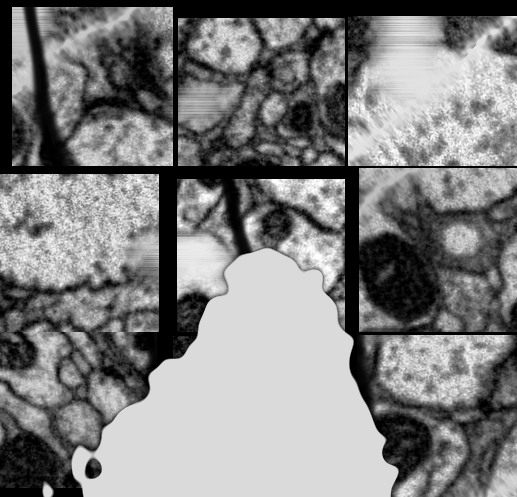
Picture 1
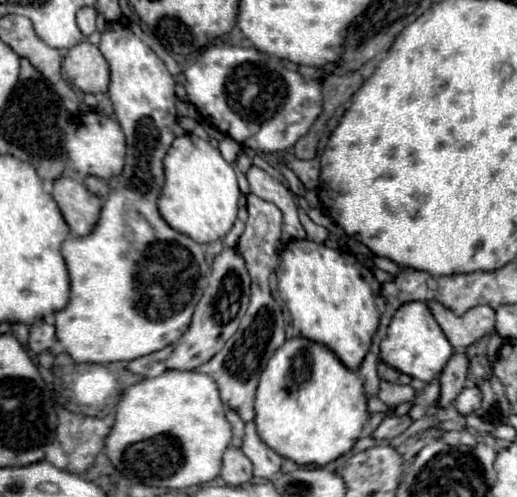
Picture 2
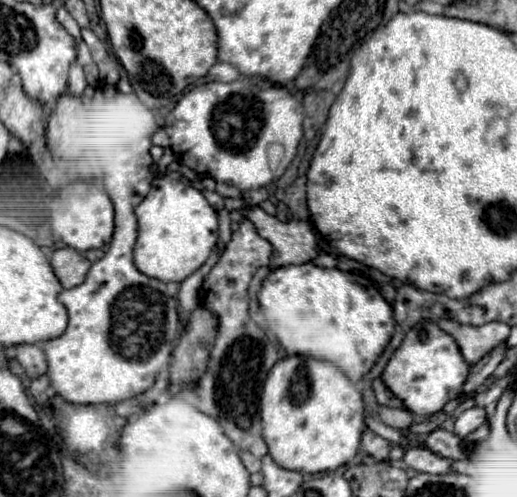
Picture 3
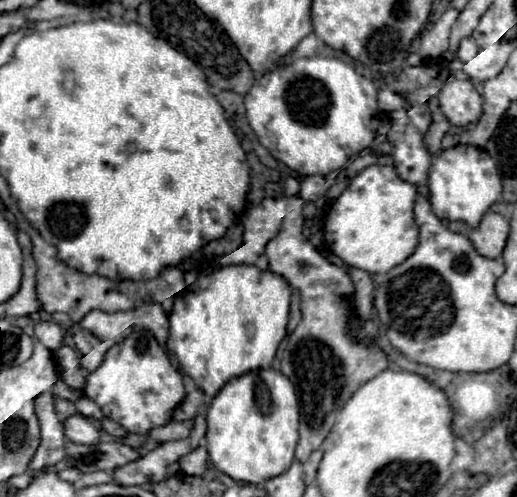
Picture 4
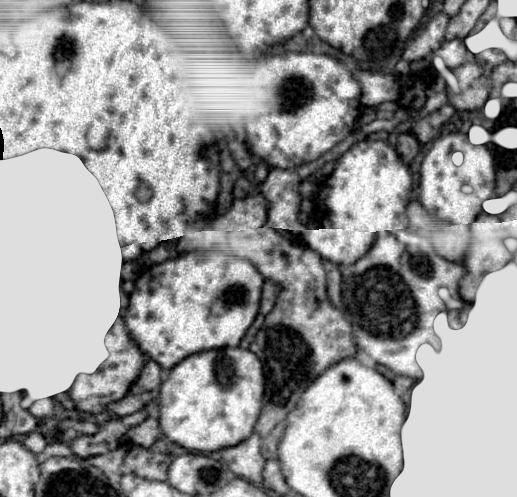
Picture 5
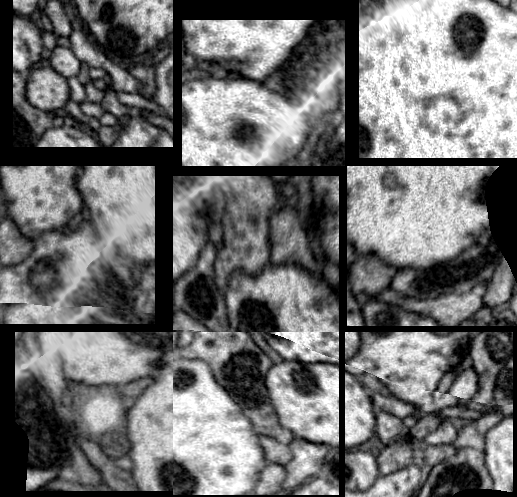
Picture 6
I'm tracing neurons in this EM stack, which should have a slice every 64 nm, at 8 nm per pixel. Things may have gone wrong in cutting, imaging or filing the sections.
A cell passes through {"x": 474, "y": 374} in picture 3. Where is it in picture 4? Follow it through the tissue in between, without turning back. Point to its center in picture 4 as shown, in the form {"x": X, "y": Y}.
{"x": 86, "y": 343}

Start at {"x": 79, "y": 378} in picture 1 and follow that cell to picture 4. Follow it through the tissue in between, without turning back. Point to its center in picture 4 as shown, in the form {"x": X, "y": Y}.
{"x": 467, "y": 52}

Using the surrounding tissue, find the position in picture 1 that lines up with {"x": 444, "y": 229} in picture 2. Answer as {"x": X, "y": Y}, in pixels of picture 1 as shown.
{"x": 62, "y": 242}

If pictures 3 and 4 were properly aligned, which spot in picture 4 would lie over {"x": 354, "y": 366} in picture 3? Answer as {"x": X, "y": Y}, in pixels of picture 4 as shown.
{"x": 210, "y": 385}

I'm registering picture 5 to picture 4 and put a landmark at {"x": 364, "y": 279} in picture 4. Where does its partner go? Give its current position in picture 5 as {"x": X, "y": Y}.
{"x": 329, "y": 270}

